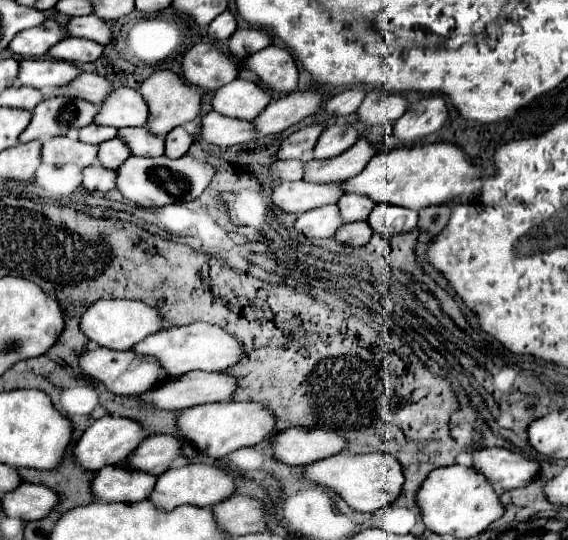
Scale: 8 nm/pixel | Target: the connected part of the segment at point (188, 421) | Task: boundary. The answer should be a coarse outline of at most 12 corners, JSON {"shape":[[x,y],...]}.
{"shape":[[256,401],[184,409],[178,427],[220,459],[274,435]]}

